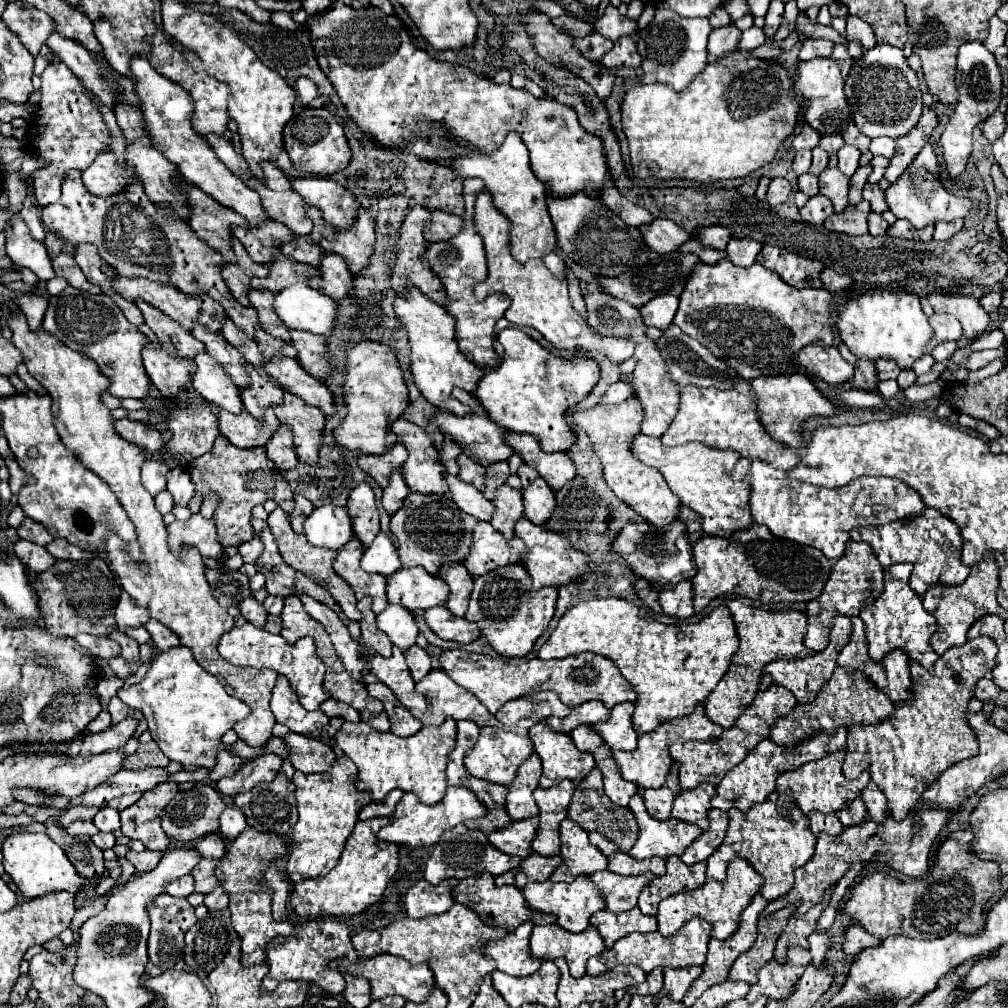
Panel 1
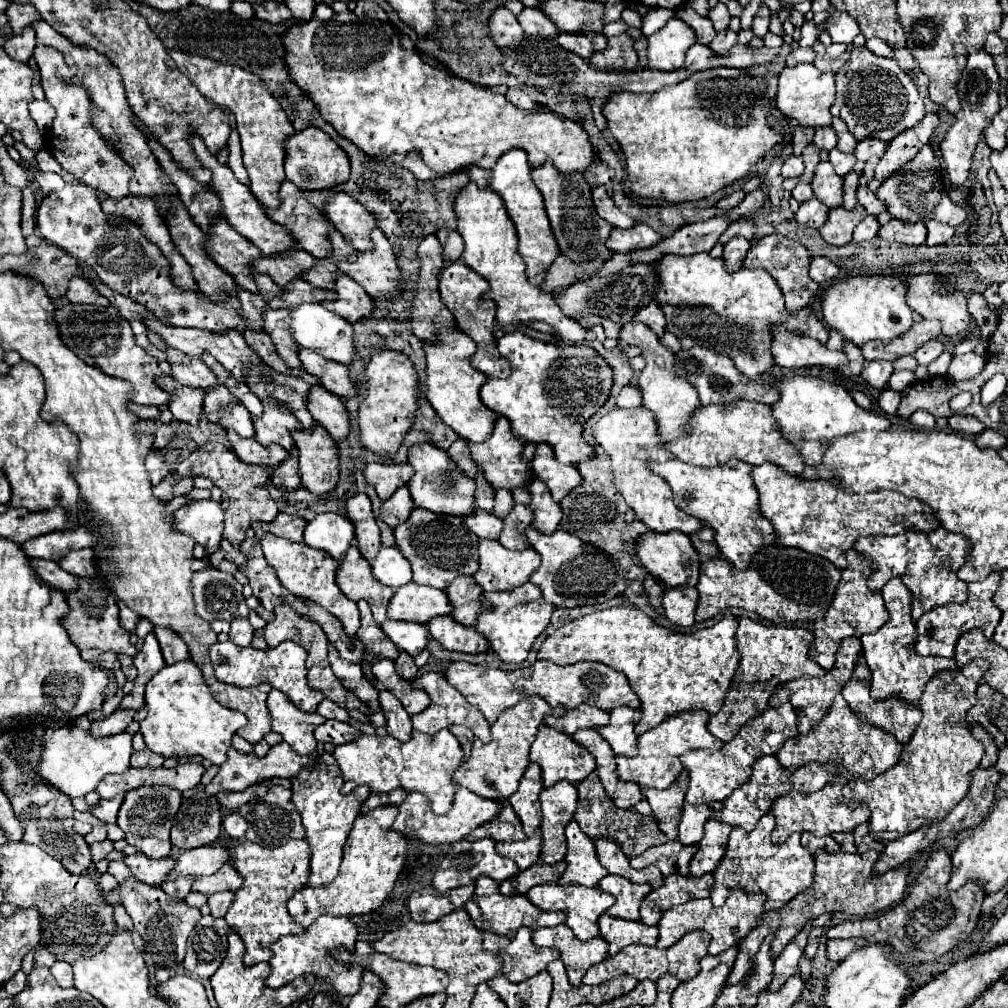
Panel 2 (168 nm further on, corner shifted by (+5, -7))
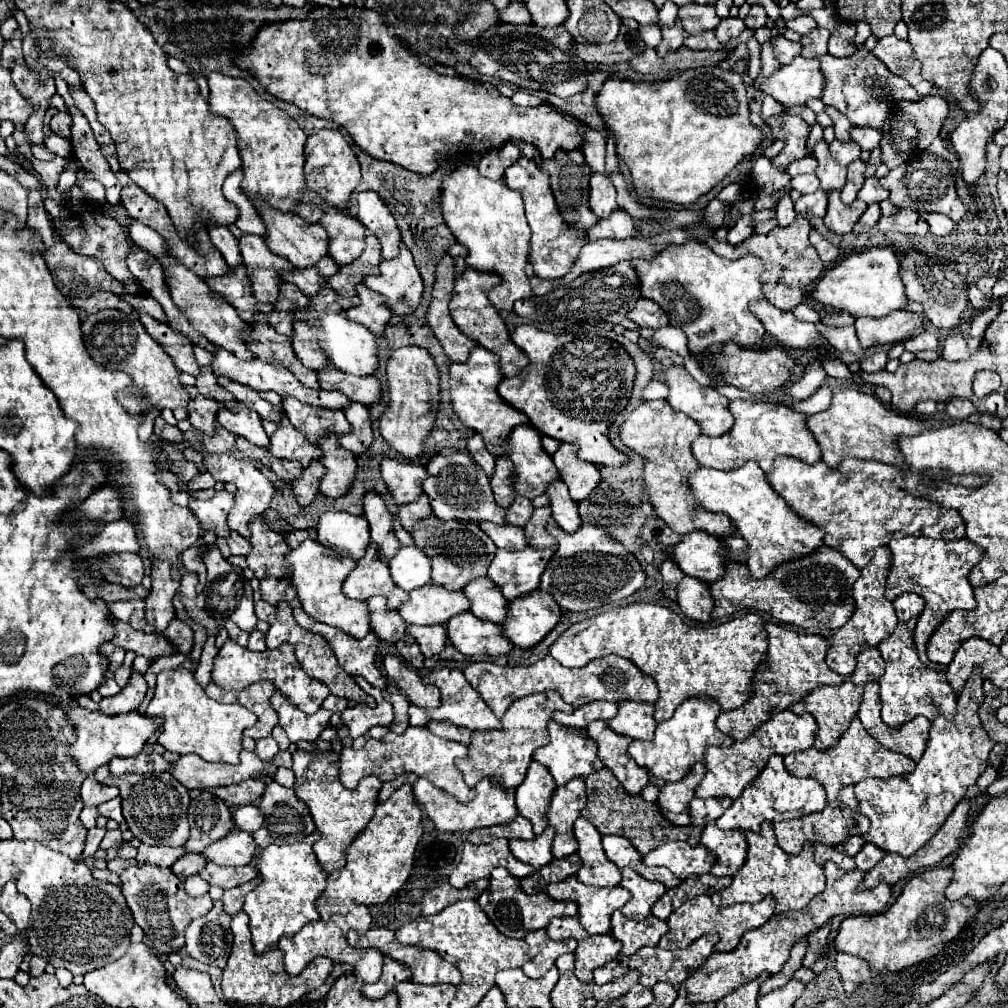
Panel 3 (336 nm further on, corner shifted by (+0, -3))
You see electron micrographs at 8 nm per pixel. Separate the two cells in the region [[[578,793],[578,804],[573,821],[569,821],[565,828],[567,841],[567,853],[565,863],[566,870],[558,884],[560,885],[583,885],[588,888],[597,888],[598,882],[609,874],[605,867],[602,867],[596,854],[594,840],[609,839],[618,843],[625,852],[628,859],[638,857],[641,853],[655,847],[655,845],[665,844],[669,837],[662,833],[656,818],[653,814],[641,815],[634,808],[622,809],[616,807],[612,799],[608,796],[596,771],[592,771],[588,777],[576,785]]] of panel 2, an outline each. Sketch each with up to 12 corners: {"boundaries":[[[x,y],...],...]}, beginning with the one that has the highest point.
{"boundaries":[[[596,771],[576,785],[573,820],[629,860],[668,842],[653,814],[616,807]],[[567,823],[567,866],[558,884],[597,888],[609,872],[594,840]]]}

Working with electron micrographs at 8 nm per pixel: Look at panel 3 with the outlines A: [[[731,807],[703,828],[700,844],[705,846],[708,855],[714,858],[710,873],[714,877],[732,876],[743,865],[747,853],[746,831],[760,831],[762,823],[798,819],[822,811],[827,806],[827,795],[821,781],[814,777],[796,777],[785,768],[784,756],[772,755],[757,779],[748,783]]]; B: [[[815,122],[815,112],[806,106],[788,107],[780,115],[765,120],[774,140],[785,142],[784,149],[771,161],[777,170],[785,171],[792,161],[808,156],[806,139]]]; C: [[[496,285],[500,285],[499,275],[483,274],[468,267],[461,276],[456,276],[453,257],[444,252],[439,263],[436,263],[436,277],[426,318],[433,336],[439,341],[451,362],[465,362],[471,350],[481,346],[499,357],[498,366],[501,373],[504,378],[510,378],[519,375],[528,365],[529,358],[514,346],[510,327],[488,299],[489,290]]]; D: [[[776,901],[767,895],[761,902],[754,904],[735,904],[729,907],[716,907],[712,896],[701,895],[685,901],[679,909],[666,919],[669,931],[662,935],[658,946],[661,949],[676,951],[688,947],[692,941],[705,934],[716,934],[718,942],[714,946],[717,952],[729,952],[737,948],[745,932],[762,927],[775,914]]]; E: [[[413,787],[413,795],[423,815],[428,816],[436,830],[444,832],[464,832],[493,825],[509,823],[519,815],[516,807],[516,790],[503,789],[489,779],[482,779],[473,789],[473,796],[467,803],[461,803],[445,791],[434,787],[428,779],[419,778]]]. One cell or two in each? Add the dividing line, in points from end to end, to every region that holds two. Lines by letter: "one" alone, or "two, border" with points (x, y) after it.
A: two, border (714, 821), (720, 828), (725, 830), (739, 829), (743, 832)
B: two, border (785, 112), (799, 116), (810, 127)
C: two, border (456, 276), (447, 304), (448, 311), (452, 321), (478, 345)
D: one
E: one

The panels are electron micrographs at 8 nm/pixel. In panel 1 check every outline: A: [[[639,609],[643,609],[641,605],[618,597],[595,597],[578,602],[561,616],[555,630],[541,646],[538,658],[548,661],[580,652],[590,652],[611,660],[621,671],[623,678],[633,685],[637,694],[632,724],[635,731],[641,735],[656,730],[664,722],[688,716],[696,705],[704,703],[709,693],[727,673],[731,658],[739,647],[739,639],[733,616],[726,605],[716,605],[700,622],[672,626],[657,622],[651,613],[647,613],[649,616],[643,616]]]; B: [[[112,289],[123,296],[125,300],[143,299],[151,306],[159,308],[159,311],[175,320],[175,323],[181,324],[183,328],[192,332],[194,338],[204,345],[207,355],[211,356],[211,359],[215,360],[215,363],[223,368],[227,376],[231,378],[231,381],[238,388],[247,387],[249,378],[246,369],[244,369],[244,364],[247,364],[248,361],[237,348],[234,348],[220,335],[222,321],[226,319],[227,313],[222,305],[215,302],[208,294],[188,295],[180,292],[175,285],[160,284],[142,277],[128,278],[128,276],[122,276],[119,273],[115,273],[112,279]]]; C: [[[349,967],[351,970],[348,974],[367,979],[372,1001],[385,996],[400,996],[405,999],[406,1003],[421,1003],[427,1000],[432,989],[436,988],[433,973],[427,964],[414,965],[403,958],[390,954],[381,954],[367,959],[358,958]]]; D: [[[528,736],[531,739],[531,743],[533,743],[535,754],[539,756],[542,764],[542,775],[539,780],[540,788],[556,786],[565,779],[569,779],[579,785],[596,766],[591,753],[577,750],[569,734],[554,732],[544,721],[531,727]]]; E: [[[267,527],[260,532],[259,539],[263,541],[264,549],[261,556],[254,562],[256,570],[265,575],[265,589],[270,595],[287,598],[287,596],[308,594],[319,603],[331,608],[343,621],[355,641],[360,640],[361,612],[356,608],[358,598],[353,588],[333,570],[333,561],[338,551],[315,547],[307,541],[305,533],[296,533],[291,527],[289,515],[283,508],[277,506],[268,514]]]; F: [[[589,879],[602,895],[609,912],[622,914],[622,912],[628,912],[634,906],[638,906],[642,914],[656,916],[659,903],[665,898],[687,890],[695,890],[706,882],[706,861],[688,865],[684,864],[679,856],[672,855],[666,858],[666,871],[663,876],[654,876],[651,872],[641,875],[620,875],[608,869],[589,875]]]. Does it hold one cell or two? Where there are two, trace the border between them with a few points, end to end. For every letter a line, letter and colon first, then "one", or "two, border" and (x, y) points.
A: one
B: two, border (192, 331), (193, 325), (196, 322), (200, 322), (208, 329), (219, 333)
C: one
D: one
E: two, border (267, 526), (282, 559), (319, 583), (348, 619), (359, 621)
F: two, border (655, 877), (638, 894), (637, 905)

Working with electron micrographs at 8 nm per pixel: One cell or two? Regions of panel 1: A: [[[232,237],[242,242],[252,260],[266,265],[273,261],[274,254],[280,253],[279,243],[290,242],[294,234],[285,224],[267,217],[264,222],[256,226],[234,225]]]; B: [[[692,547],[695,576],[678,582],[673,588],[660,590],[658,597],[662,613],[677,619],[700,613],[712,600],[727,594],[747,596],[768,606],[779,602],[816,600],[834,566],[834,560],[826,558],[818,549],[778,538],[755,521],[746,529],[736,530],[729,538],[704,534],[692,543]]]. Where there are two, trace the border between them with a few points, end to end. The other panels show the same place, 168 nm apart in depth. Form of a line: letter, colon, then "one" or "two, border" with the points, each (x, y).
A: one
B: two, border (690, 580), (692, 596), (694, 612)

